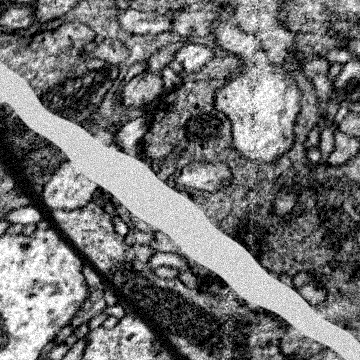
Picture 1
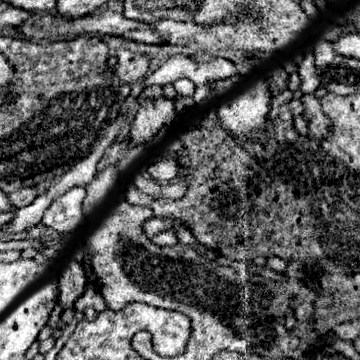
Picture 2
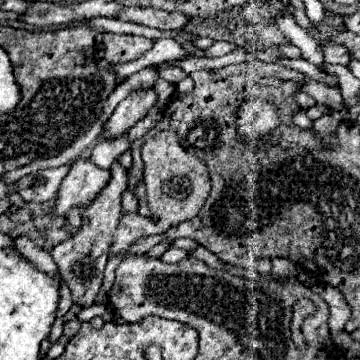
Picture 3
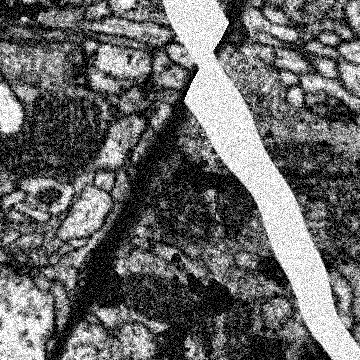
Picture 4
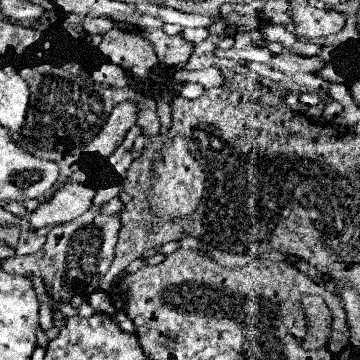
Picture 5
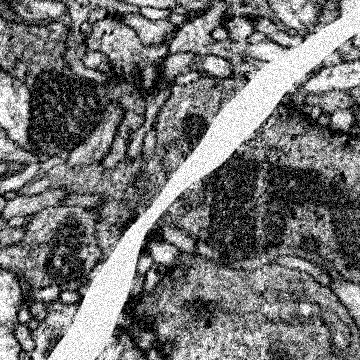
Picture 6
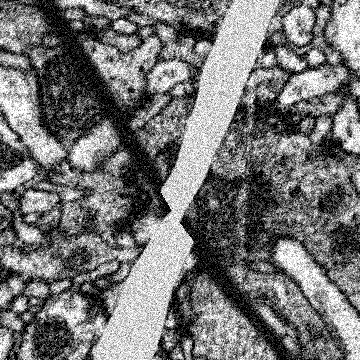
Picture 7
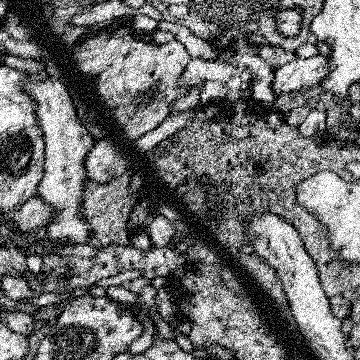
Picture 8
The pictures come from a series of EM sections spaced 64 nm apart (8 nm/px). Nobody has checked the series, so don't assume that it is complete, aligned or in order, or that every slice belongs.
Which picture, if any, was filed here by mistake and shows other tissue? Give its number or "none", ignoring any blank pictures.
none

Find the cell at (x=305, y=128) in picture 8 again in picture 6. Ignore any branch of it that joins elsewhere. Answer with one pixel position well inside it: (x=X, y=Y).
(x=342, y=121)

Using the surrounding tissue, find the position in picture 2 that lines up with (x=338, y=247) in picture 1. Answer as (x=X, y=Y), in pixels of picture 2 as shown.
(x=332, y=235)

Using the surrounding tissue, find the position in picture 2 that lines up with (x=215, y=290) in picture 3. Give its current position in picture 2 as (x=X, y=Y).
(x=206, y=280)

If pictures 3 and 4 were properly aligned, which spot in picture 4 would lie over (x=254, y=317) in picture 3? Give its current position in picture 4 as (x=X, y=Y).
(x=222, y=326)

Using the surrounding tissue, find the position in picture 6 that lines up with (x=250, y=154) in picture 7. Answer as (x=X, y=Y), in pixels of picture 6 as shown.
(x=269, y=143)

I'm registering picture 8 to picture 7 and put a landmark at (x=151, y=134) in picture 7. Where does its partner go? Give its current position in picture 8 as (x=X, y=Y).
(x=164, y=140)

